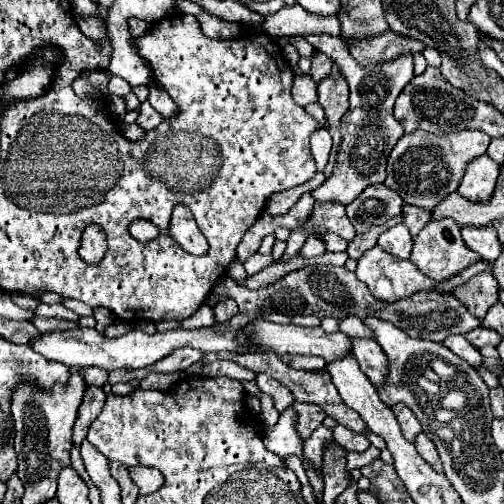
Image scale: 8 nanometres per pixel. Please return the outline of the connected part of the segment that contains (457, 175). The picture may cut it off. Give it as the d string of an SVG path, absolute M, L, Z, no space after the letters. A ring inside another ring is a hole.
M462 130L450 134L432 134L432 132L412 132L402 134L400 142L392 148L388 158L388 176L384 184L396 190L406 204L432 210L446 194L456 192L462 176L464 166L476 158L486 154L490 144L490 136L482 130Z

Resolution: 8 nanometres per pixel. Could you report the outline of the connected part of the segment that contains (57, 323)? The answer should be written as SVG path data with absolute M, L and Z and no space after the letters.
M34 318L32 324L40 332L56 332L56 330L74 330L80 324L78 322L68 322L68 320L56 320L56 318Z

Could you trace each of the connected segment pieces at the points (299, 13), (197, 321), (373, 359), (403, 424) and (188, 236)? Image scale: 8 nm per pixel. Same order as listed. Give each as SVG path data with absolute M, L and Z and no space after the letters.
M298 4L284 6L276 14L264 18L262 30L272 38L314 33L341 34L340 22L338 22L336 16L332 16L332 18L316 18L314 14L308 14Z
M202 304L200 310L198 310L192 318L180 320L180 328L206 328L206 326L212 326L214 322L216 322L216 320L214 320L214 310L212 310L212 306Z
M352 338L352 352L370 382L374 386L382 386L388 374L386 354L382 352L382 348L372 338Z
M396 404L392 408L392 412L394 412L394 416L396 416L396 420L398 420L400 428L402 428L404 438L408 442L416 442L416 436L422 432L422 428L420 428L420 422L416 420L416 416L412 414L412 410L406 408L404 404Z
M176 206L170 222L170 236L190 254L204 256L208 252L208 242L204 234L198 230L192 212L186 206Z

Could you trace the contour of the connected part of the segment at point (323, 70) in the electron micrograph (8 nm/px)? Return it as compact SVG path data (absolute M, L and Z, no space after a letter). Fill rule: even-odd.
M317 52L312 57L312 65L309 74L315 82L320 82L329 75L332 69L332 60L322 52Z

